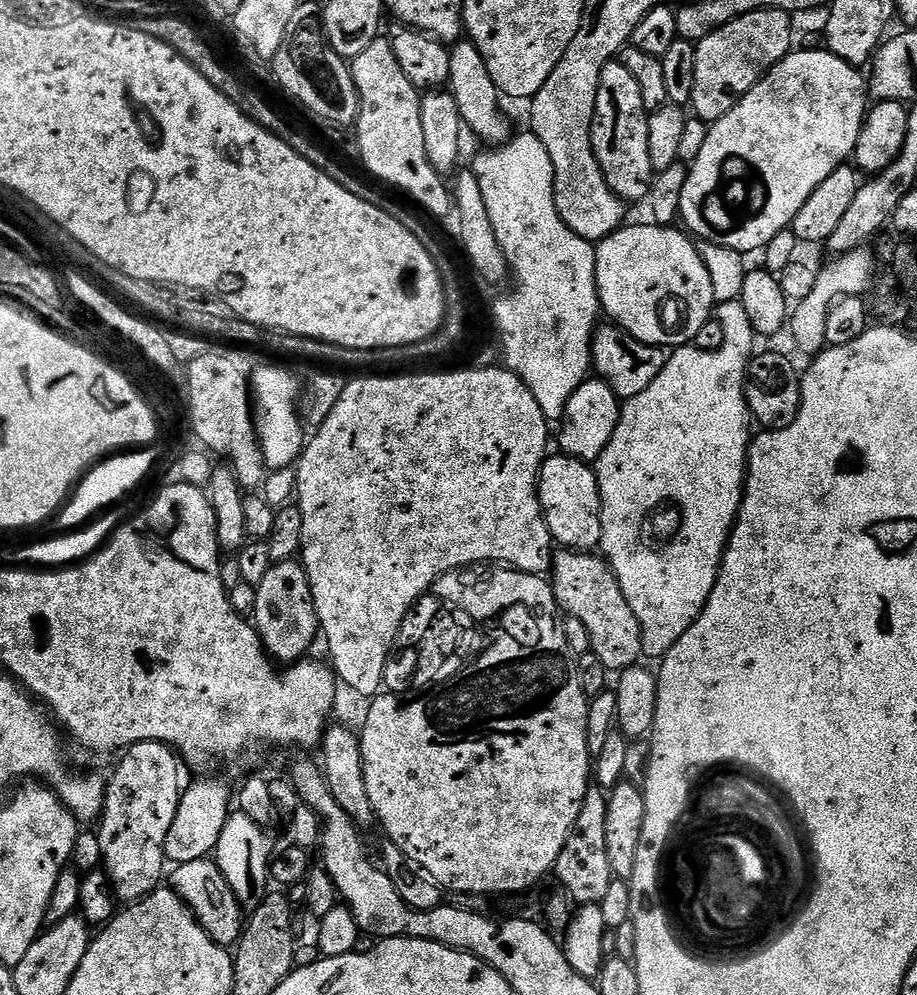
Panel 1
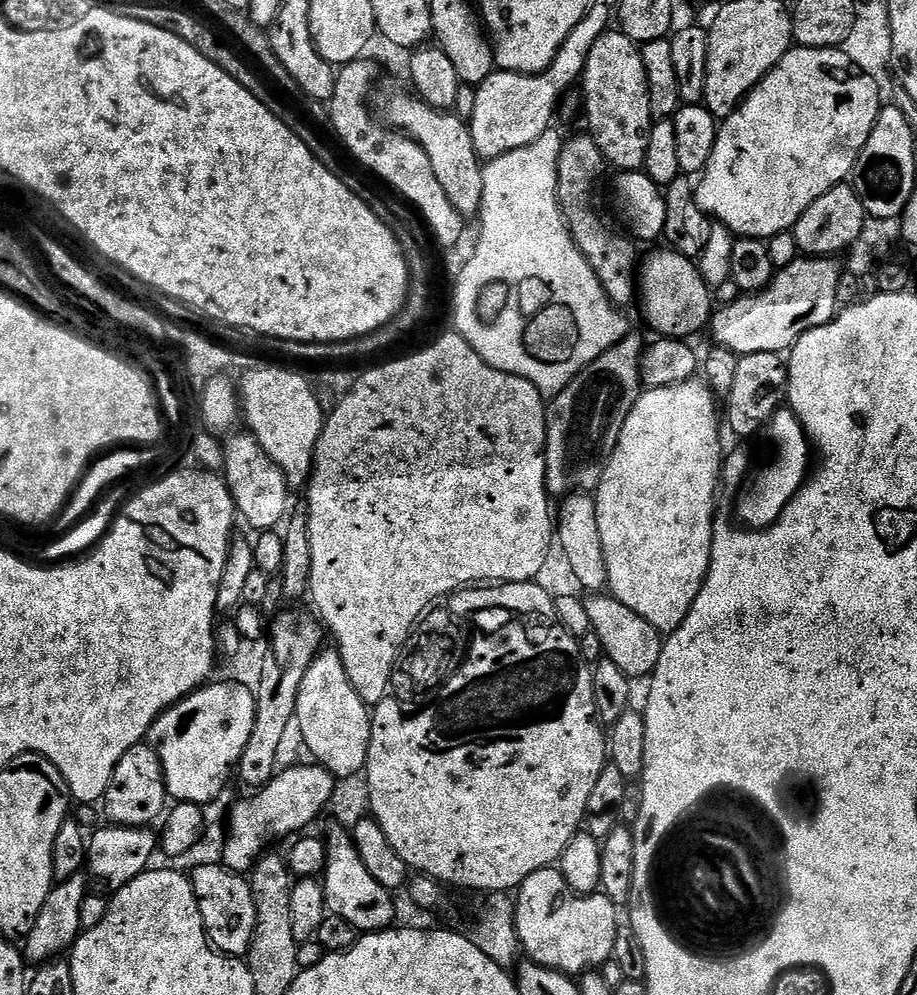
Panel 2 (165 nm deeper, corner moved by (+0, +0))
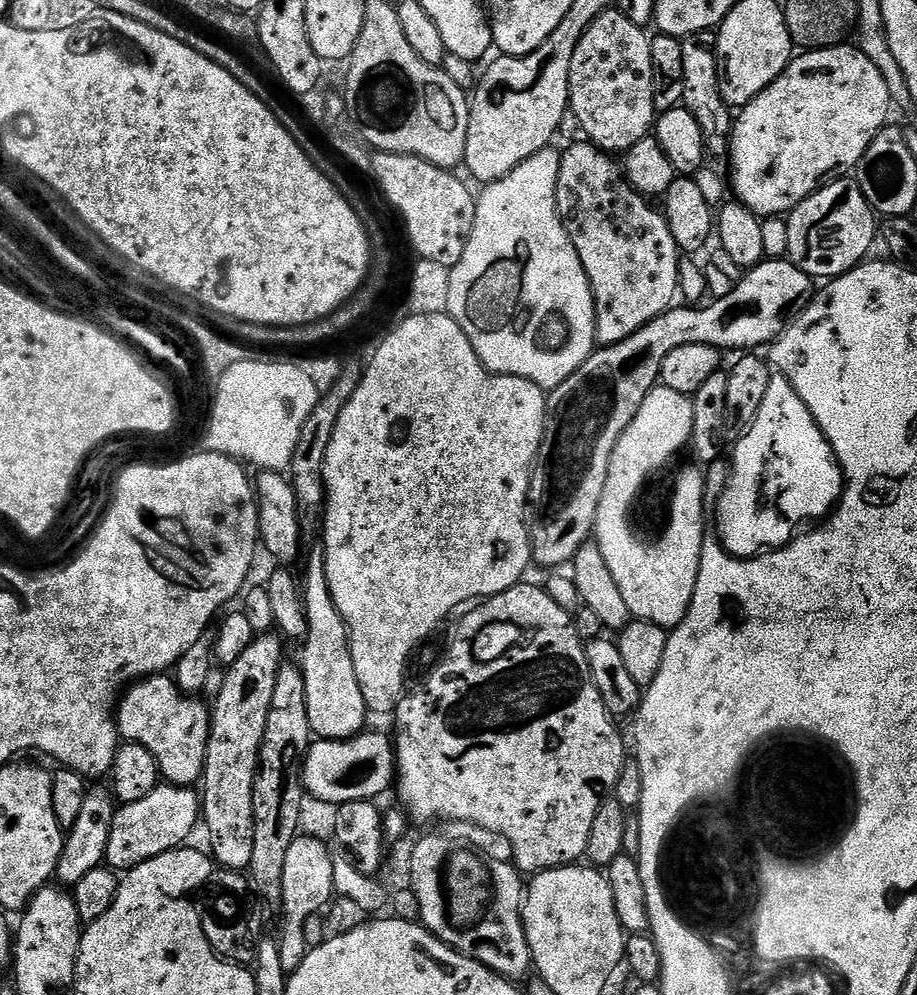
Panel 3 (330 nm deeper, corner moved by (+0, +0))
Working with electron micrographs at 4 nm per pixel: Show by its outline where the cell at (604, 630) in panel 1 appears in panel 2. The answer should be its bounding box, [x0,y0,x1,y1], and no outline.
[584,594,664,678]

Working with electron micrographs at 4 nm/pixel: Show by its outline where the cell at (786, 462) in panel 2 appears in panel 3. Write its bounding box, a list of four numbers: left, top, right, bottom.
[715,374,844,558]

